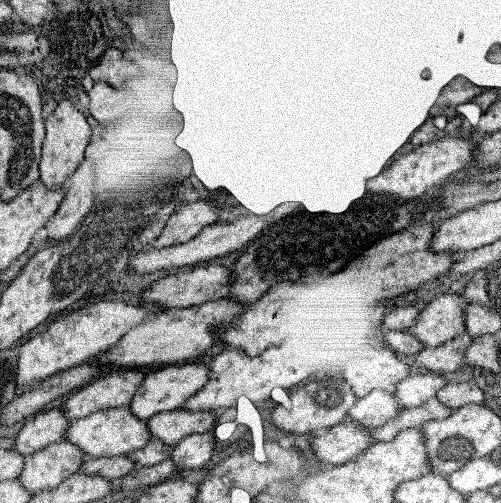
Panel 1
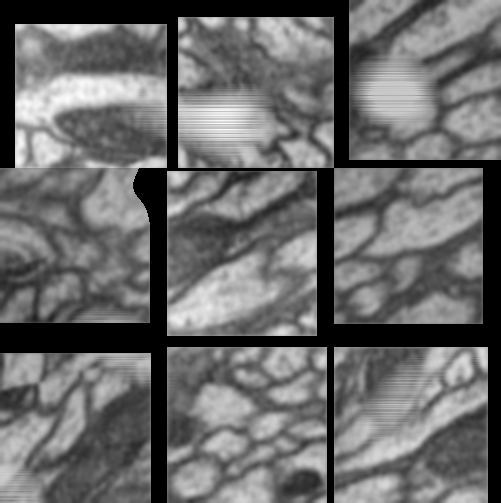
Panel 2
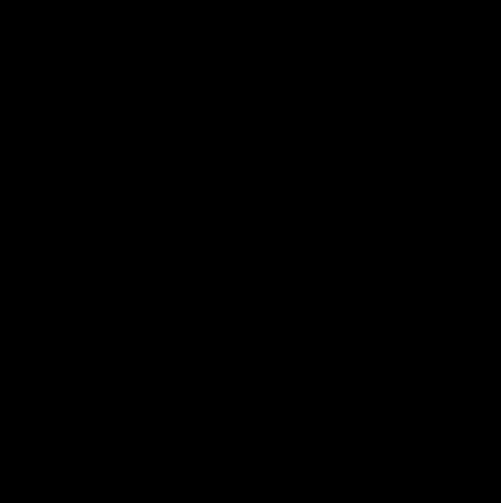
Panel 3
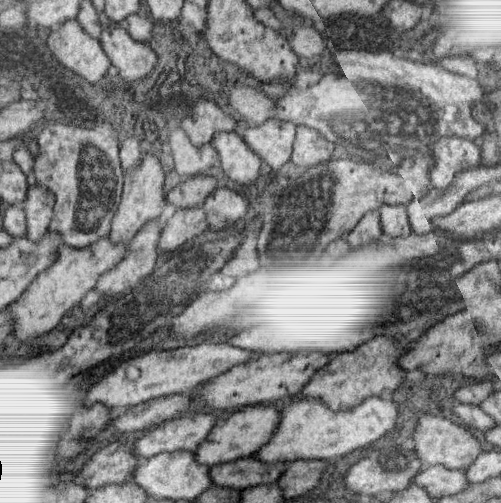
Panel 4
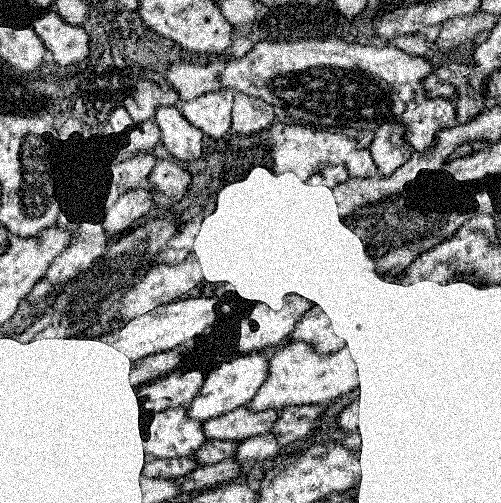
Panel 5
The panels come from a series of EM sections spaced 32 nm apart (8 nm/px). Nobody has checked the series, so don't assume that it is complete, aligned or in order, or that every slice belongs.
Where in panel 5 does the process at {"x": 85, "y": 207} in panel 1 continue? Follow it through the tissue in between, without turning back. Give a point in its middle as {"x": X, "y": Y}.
{"x": 92, "y": 239}

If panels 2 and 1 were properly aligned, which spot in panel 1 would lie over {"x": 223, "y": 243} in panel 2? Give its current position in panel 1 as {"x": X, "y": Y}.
{"x": 394, "y": 215}

